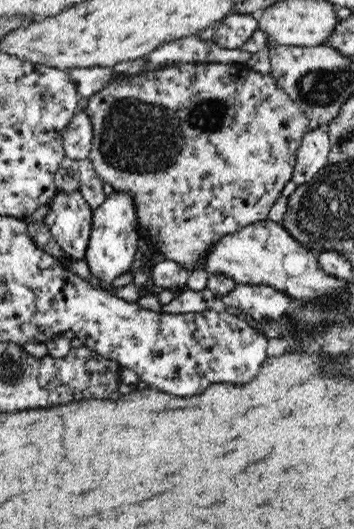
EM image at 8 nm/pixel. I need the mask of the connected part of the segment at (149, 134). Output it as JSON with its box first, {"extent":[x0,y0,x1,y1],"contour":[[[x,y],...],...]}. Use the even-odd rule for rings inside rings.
{"extent":[85,63,312,270],"contour":[[[182,63],[165,66],[136,75],[117,74],[114,80],[94,93],[88,99],[85,113],[90,117],[93,140],[88,160],[102,181],[112,186],[116,193],[126,193],[132,197],[136,207],[136,221],[139,234],[145,239],[149,250],[164,255],[164,258],[181,264],[189,270],[208,252],[208,248],[218,242],[225,233],[268,219],[268,212],[279,199],[286,182],[292,178],[298,148],[302,138],[312,126],[309,118],[282,88],[277,88],[272,76],[260,72],[248,72],[240,66],[227,66],[226,63]]]}

